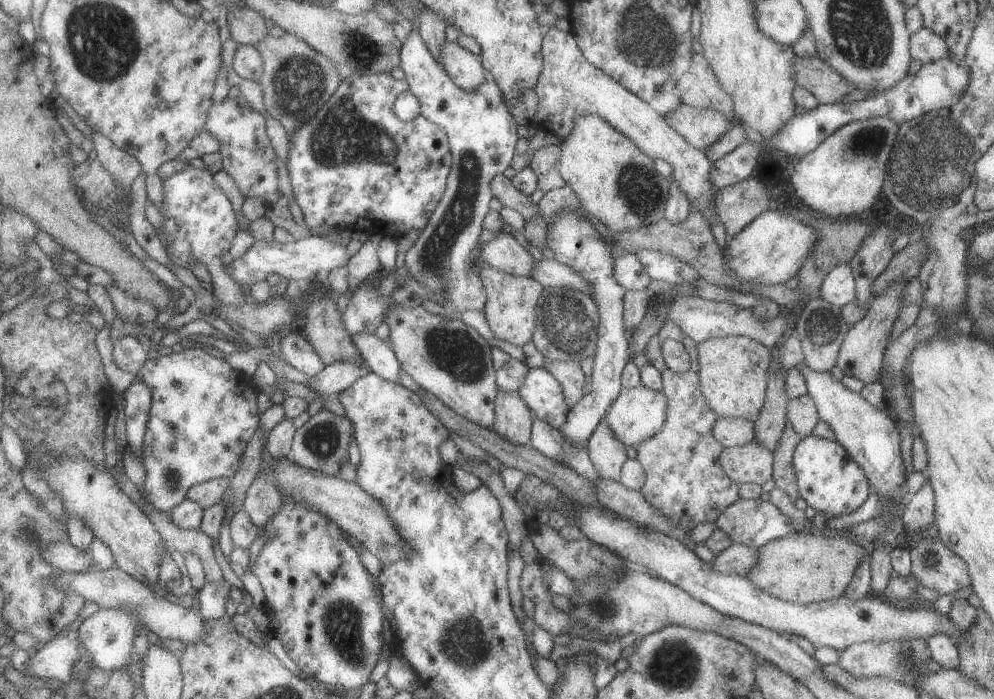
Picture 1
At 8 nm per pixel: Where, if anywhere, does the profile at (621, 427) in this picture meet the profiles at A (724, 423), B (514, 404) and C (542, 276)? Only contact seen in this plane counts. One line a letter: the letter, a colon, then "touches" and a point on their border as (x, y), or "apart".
A: apart
B: apart
C: apart

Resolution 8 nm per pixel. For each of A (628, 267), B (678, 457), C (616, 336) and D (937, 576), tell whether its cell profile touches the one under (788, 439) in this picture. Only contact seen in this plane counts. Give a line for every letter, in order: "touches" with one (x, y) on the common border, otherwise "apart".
A: apart
B: apart
C: apart
D: apart

